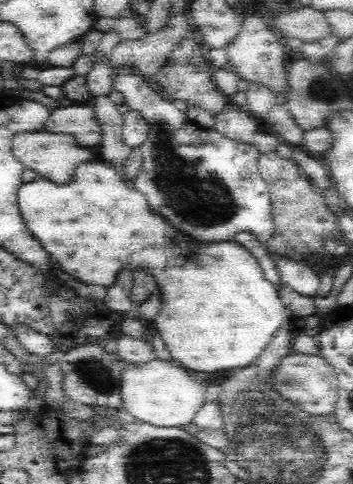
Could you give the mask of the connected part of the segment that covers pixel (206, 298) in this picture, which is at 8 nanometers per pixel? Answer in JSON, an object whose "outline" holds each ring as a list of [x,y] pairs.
{"outline":[[[100,159],[89,161],[79,166],[73,171],[73,180],[67,184],[53,184],[49,180],[37,178],[33,182],[23,183],[23,188],[18,190],[18,207],[21,210],[23,222],[27,224],[27,228],[31,230],[31,234],[43,244],[43,248],[51,254],[51,258],[71,276],[79,278],[85,284],[101,284],[106,289],[111,288],[119,276],[119,272],[125,266],[131,266],[129,270],[137,272],[137,270],[147,270],[153,278],[161,292],[161,309],[159,315],[154,320],[154,324],[159,330],[159,334],[164,340],[165,346],[171,355],[173,362],[183,364],[189,370],[197,370],[197,372],[217,372],[217,370],[231,370],[235,368],[245,368],[251,366],[259,358],[263,349],[269,344],[273,335],[281,328],[283,322],[289,320],[289,313],[285,309],[283,302],[281,302],[278,290],[274,285],[266,280],[260,264],[257,260],[245,249],[243,246],[232,241],[219,242],[216,244],[205,244],[191,239],[184,232],[178,228],[171,226],[166,220],[158,213],[155,212],[146,201],[144,194],[139,192],[135,186],[131,186],[122,176],[107,163],[103,163]]]}

